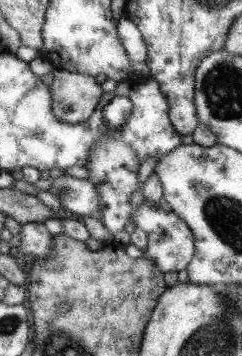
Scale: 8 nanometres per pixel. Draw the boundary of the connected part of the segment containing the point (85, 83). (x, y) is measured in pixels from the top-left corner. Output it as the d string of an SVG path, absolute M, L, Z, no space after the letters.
M55 69L53 72L54 81L49 86L50 93L52 93L53 100L53 114L58 120L66 121L70 125L79 125L83 123L89 124L90 118L105 93L102 91L101 85L96 82L96 78L86 76L82 73L70 72L64 69Z

